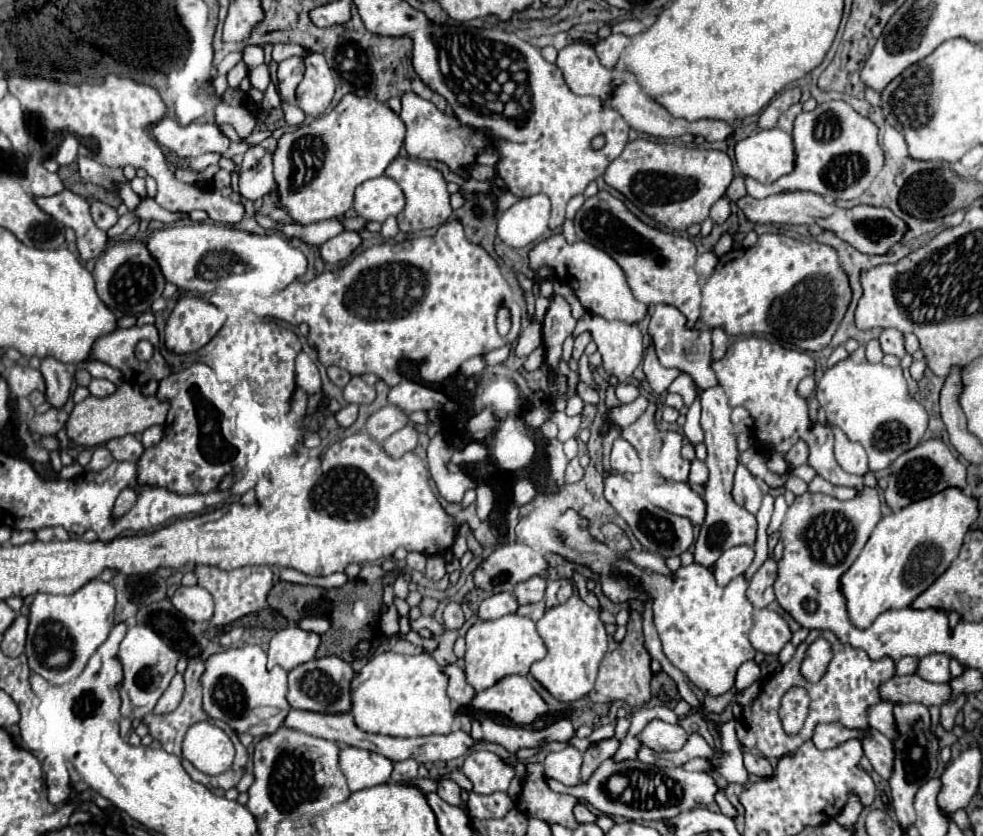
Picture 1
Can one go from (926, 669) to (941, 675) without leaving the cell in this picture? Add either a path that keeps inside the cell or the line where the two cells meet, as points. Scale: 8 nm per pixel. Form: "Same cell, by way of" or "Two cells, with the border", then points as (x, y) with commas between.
Same cell, by way of (934, 669)

